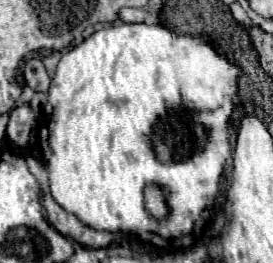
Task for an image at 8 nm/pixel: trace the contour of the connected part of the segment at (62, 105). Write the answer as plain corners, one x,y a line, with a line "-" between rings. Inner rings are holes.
118,23
108,25
94,35
90,35
86,41
82,41
78,47
66,51
56,67
56,75
48,89
48,103
44,111
44,127
48,129
48,137
44,135
44,153
46,153
46,169
50,177
50,193
56,199
60,207
64,207
68,213
76,215
82,223
94,227
94,229
106,229
106,231
132,231
144,241
158,245
158,247
190,247
202,233
202,227
212,215
214,199
220,191
218,183
224,173
224,167
230,159
230,143
228,143
228,121
230,115
236,111
236,97
238,97
238,79
242,71
240,67
230,61
218,47
202,35
182,35
172,29
166,29
162,25
142,25
142,23
-
150,185
158,185
166,191
166,207
168,213
162,219
154,219
146,207
144,207
144,189

